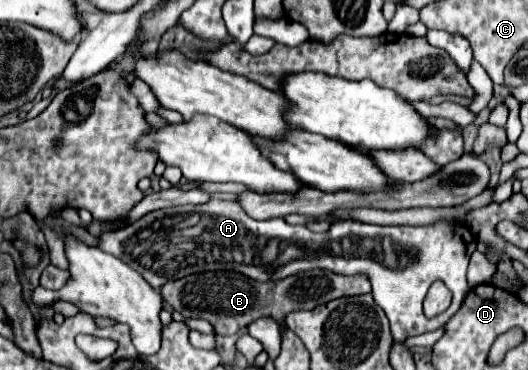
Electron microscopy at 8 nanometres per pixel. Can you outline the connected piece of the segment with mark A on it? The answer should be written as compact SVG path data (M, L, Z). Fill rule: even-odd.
M211 200L201 206L175 206L163 208L145 214L137 222L101 234L101 244L105 252L121 258L133 270L137 270L153 290L159 290L169 280L179 280L187 274L207 272L207 270L237 270L245 272L249 278L267 282L267 280L281 280L285 276L297 274L301 270L323 268L337 274L367 274L375 292L375 302L383 308L391 322L391 334L395 340L407 340L411 336L421 335L431 330L441 328L463 304L465 296L469 294L469 286L465 280L467 264L471 252L477 248L477 238L469 230L467 224L459 220L437 220L427 226L377 226L377 224L363 224L353 220L333 222L327 232L311 232L307 226L289 226L283 218L269 218L269 220L253 220L237 202L223 202ZM435 280L443 280L445 286L453 292L451 306L435 318L427 318L423 312L423 301L429 286Z

